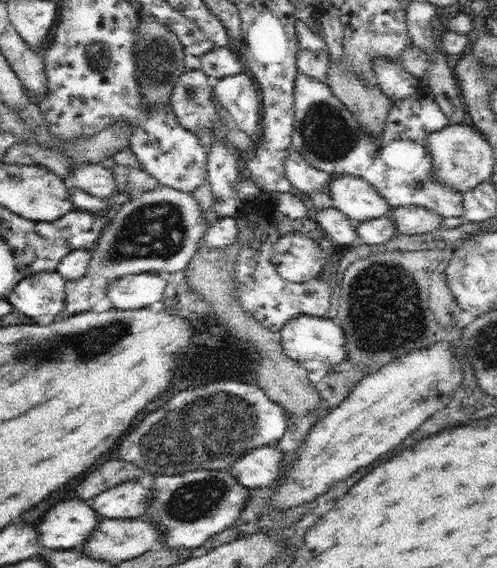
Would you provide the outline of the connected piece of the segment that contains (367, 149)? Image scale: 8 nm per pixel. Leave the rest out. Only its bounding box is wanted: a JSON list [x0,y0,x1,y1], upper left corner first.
[292,73,463,218]

